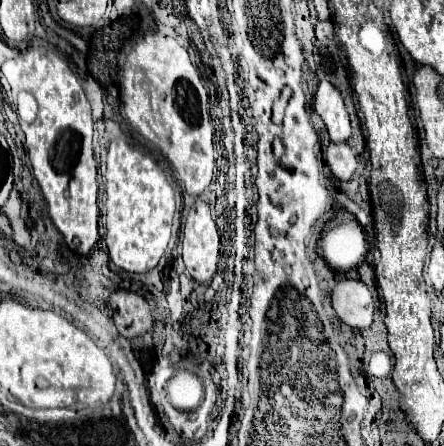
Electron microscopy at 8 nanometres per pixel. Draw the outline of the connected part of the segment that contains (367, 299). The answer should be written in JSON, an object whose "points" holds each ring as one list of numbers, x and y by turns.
{"points":[[347,279,335,285,333,309,339,319,353,329,367,329,373,323,373,297,363,281]]}

